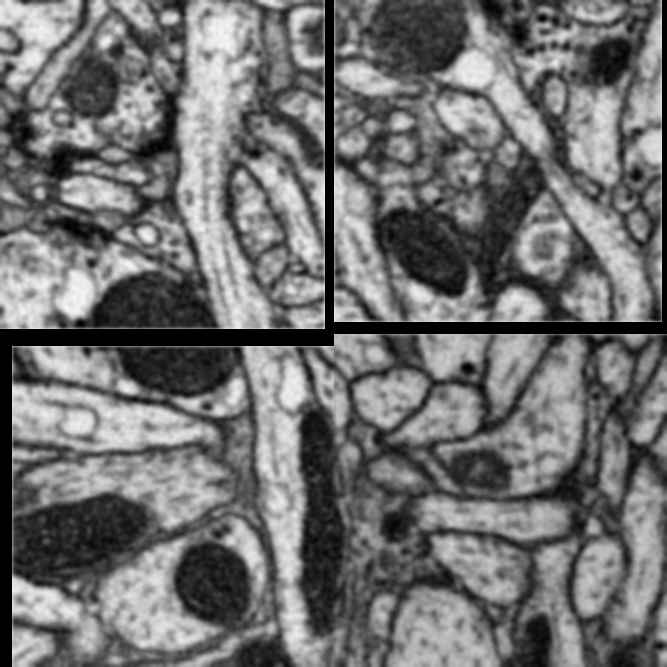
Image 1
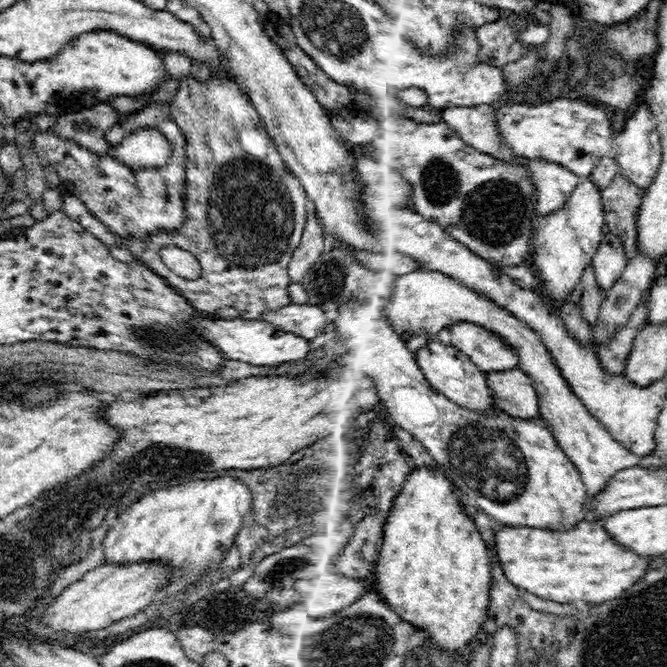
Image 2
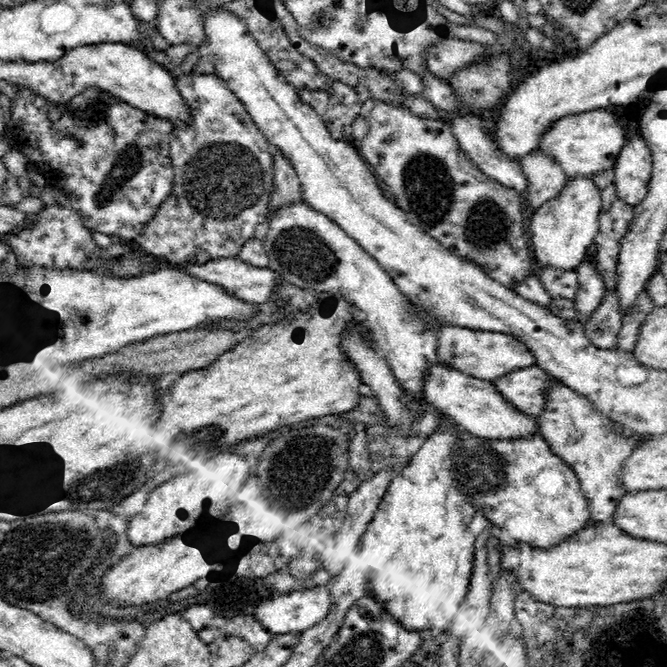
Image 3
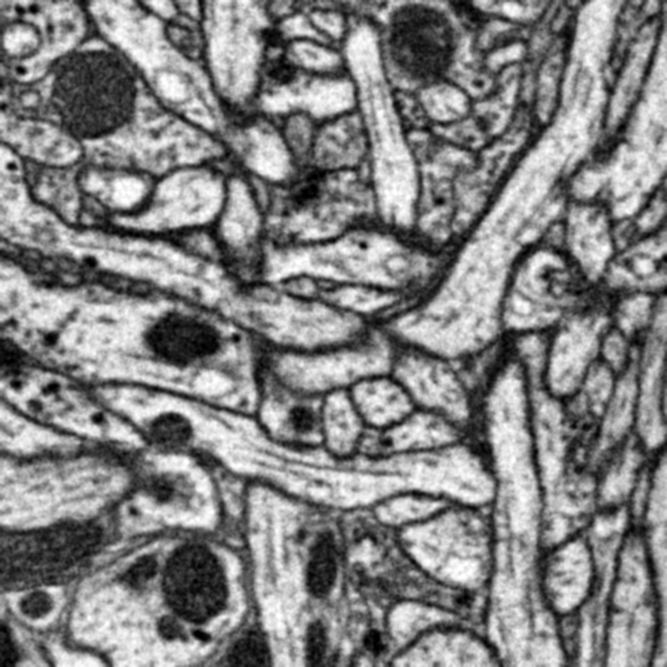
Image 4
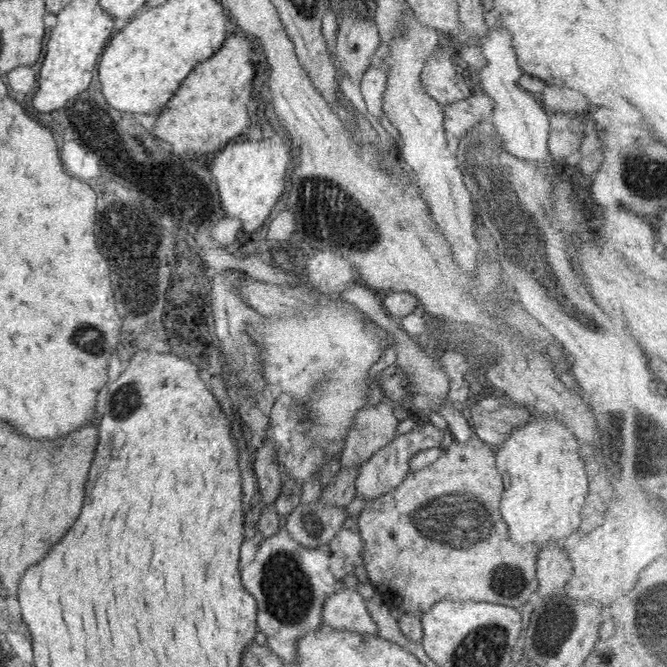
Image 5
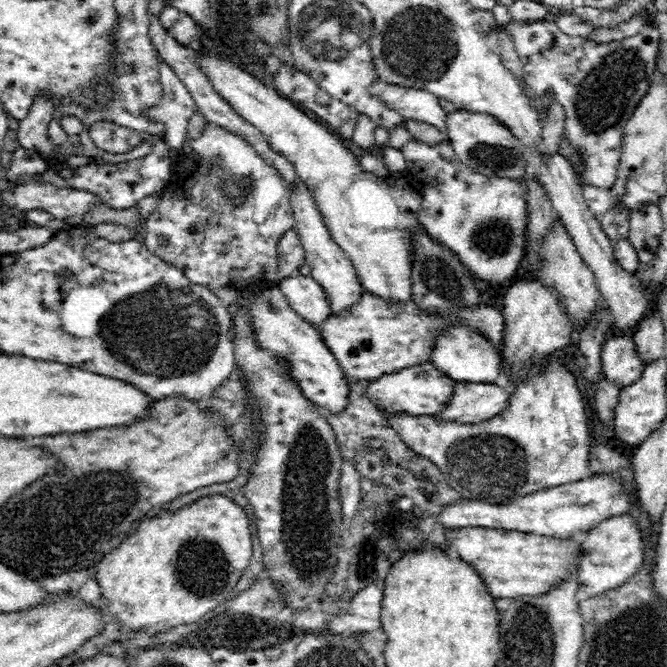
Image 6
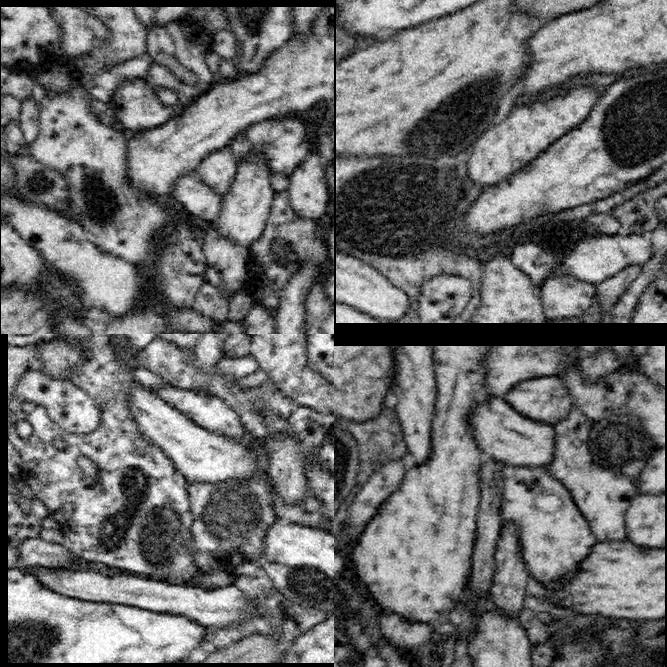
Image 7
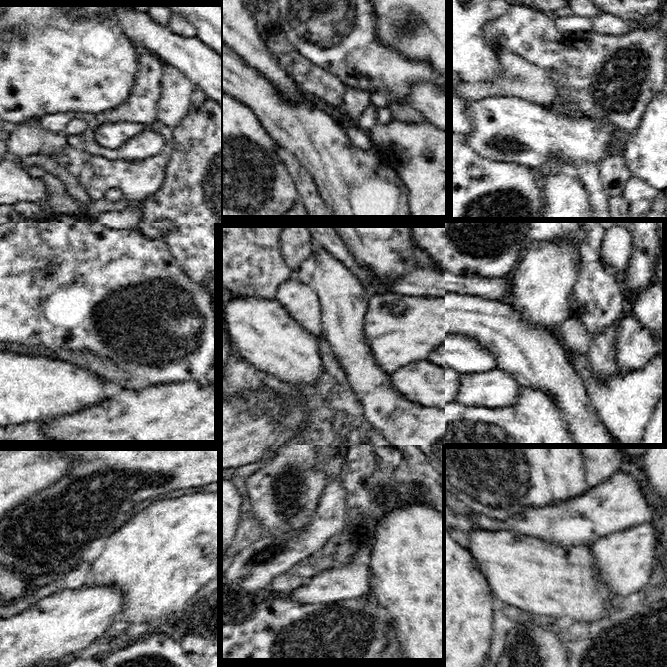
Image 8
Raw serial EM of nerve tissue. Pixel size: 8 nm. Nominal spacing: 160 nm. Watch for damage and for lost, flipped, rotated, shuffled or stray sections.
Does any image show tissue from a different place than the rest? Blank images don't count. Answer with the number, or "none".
5

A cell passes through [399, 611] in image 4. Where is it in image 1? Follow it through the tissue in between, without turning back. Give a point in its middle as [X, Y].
[382, 611]

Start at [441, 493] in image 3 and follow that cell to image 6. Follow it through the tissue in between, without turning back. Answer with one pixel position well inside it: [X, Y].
[443, 628]

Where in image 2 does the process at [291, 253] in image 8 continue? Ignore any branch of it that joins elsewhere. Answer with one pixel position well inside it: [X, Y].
[311, 249]

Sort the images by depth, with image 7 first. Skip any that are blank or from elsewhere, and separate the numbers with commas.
7, 3, 2, 8, 6, 1, 4

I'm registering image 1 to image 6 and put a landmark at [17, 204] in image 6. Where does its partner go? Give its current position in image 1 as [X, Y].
[6, 187]

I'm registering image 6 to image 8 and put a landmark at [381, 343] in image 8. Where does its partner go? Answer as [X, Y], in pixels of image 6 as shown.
[386, 338]

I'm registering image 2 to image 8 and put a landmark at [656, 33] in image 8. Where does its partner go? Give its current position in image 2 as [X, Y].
[638, 24]

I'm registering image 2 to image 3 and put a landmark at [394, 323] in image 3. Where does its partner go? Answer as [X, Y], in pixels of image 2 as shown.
[404, 310]

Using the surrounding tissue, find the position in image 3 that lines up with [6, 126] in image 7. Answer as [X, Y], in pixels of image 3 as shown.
[335, 117]

